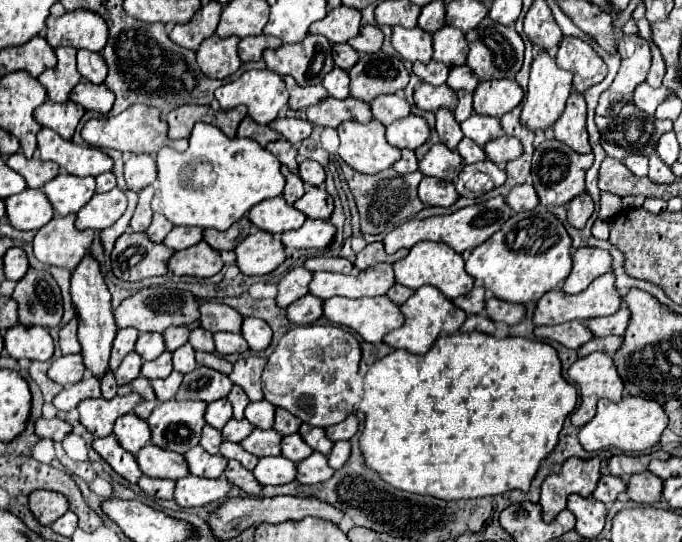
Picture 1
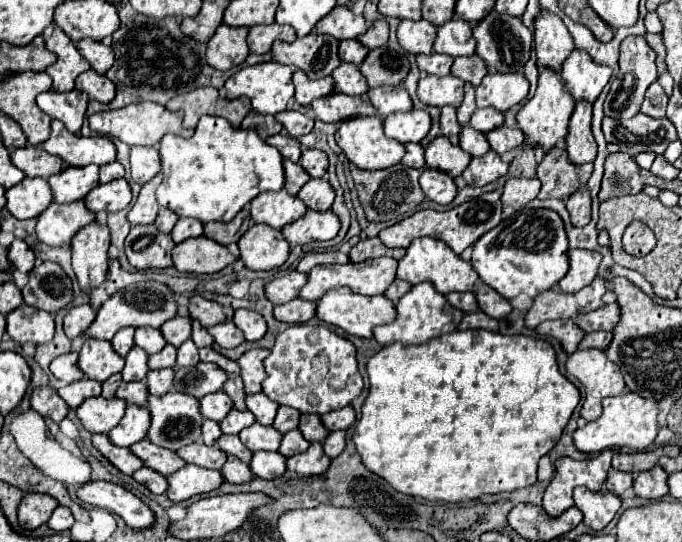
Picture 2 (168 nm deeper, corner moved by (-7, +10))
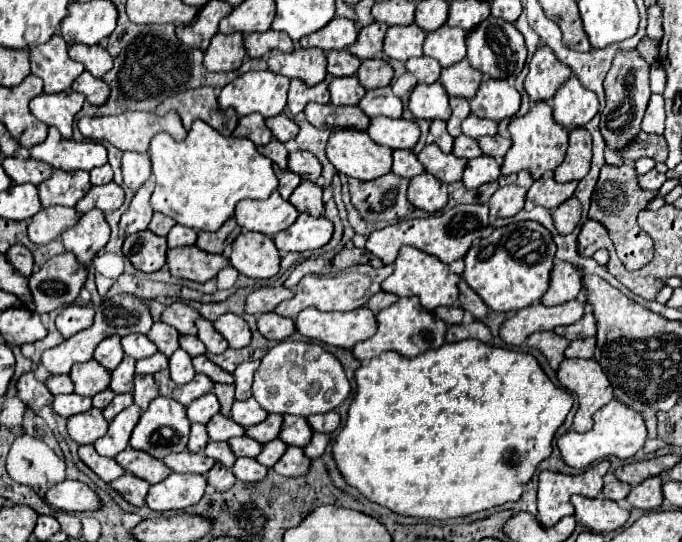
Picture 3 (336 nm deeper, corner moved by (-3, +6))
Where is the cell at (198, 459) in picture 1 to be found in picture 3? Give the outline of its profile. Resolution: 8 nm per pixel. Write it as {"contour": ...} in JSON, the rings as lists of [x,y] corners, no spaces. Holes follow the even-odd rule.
{"contour":[[[178,452],[178,454],[168,454],[164,458],[164,464],[172,472],[190,472],[190,474],[206,474],[212,466],[214,460],[204,456],[204,454],[194,454],[194,452]]]}

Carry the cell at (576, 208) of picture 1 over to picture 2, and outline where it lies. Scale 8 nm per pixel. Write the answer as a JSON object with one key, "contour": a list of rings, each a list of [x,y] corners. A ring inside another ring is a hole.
{"contour":[[[580,186],[568,200],[566,200],[566,208],[570,212],[572,224],[574,226],[586,226],[590,222],[590,190],[588,186]]]}

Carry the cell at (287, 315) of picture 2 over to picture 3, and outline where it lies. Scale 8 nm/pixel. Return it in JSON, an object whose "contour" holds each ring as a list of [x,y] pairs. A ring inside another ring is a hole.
{"contour":[[[268,312],[268,314],[262,314],[256,322],[258,326],[258,332],[268,338],[268,340],[286,340],[292,332],[294,332],[294,320],[290,318],[282,318],[274,312]]]}

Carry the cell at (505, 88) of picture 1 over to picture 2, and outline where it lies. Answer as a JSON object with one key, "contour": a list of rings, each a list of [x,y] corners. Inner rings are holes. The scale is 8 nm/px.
{"contour":[[[520,72],[486,74],[482,84],[476,88],[476,104],[478,108],[492,106],[500,112],[506,112],[528,96],[528,88],[530,82]]]}

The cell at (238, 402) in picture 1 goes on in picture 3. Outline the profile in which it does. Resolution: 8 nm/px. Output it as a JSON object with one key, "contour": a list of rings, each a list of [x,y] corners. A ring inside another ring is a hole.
{"contour":[[[214,384],[214,394],[220,400],[220,414],[230,416],[230,408],[234,402],[234,384]]]}

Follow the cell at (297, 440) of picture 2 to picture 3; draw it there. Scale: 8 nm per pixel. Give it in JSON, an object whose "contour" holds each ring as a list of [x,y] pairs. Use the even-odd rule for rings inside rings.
{"contour":[[[276,438],[276,440],[268,442],[268,444],[264,444],[264,450],[256,456],[256,460],[260,464],[264,464],[266,468],[272,468],[276,464],[276,460],[280,458],[280,454],[284,454],[284,450],[286,450],[286,444],[280,438]]]}

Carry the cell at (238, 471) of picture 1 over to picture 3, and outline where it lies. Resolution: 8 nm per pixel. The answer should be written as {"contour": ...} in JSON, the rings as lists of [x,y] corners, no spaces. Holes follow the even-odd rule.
{"contour":[[[216,462],[216,464],[212,466],[212,470],[206,474],[206,480],[208,480],[208,484],[210,484],[216,492],[224,492],[224,490],[228,490],[228,488],[236,482],[232,470],[224,468],[220,462]]]}

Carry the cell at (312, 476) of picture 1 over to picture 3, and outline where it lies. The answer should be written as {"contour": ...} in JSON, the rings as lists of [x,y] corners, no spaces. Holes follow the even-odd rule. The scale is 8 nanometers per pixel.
{"contour":[[[288,446],[282,458],[274,464],[274,470],[282,476],[304,476],[310,468],[310,460],[304,456],[302,448]]]}

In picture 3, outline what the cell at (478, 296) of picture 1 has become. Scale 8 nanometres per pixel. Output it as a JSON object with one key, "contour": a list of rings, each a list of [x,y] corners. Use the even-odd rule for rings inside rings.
{"contour":[[[450,306],[450,308],[436,308],[434,314],[440,320],[444,320],[446,324],[460,324],[462,316],[464,316],[464,310],[460,306]]]}

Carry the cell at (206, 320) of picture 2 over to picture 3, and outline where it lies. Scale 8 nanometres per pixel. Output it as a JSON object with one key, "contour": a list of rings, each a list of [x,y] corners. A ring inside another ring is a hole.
{"contour":[[[174,302],[174,304],[166,306],[166,310],[160,316],[160,322],[174,326],[180,334],[196,336],[196,326],[194,326],[196,318],[200,318],[200,314],[194,308],[190,308],[184,302]]]}

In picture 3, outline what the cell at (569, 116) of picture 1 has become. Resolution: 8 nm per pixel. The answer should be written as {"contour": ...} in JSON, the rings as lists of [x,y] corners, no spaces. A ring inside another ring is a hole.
{"contour":[[[584,128],[572,130],[566,158],[556,168],[554,180],[562,184],[582,180],[590,172],[590,158],[592,158],[592,136]]]}

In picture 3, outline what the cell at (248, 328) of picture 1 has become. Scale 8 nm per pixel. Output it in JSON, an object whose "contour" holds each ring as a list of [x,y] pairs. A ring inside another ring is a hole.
{"contour":[[[224,314],[214,322],[214,328],[224,336],[230,348],[244,348],[250,344],[250,328],[244,318],[236,314]]]}

